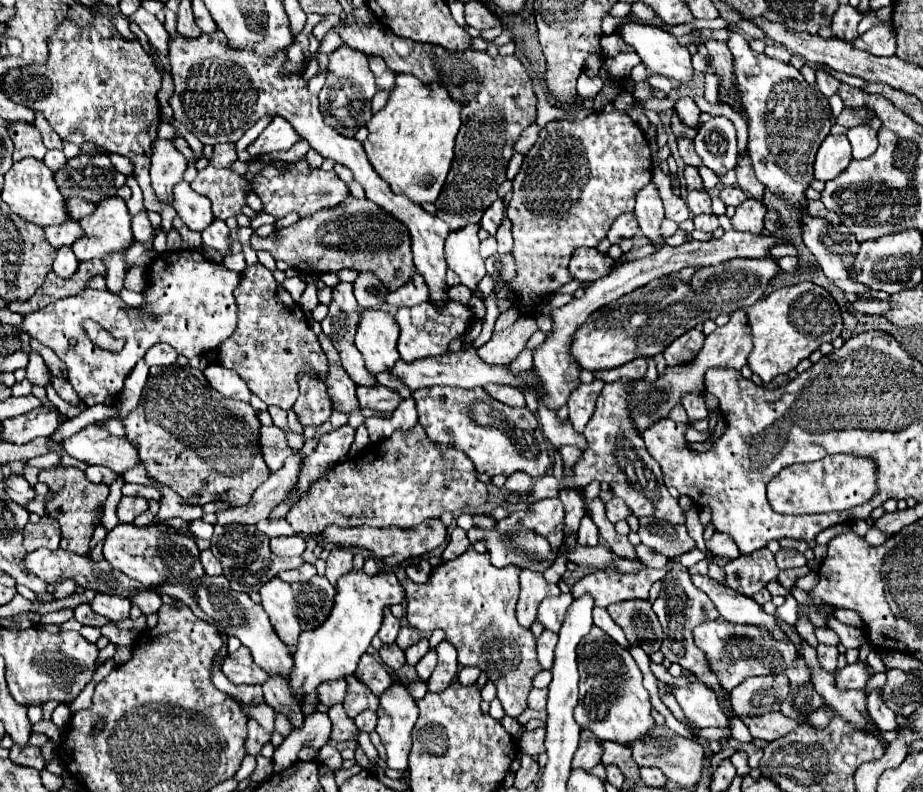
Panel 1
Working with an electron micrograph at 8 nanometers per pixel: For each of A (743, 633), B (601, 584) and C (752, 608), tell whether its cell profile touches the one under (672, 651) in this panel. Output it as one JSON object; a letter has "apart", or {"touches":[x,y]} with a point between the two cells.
{"A":{"touches":[704,655]},"B":{"touches":[667,570]},"C":{"touches":[705,595]}}

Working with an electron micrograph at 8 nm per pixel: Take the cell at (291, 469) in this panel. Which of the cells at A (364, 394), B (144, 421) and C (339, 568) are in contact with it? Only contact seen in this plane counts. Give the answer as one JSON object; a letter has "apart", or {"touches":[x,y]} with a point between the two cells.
{"A":"apart","B":{"touches":[253,493]},"C":"apart"}

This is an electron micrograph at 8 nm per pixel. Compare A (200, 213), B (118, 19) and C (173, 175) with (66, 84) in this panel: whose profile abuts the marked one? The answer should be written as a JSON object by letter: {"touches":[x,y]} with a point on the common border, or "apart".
{"A":{"touches":[174,209]},"B":{"touches":[119,32]},"C":{"touches":[150,179]}}

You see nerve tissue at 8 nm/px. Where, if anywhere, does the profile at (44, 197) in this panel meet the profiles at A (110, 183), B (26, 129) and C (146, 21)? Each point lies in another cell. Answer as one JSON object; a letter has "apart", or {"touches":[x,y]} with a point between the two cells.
{"A":{"touches":[58,187]},"B":{"touches":[29,156]},"C":"apart"}

